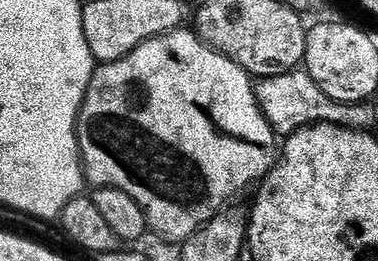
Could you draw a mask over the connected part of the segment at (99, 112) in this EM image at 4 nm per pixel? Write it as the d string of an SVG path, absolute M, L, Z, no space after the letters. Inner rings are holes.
M182 27L163 33L160 37L147 39L142 45L132 49L123 59L107 61L94 68L93 78L89 81L85 98L81 103L81 113L77 116L77 147L85 179L90 186L127 191L127 195L131 195L131 199L135 199L135 203L143 207L143 215L152 232L154 229L159 236L182 243L197 229L208 224L214 216L221 213L230 204L229 196L239 192L241 185L247 184L248 181L260 182L277 164L279 134L269 126L269 120L257 105L255 87L245 69L224 57L223 54L216 53L197 36L192 28Z

